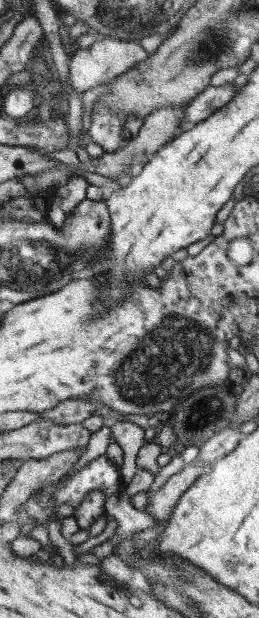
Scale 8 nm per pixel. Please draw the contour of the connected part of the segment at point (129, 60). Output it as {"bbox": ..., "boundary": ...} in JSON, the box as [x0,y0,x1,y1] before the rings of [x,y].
{"bbox":[68,39,151,95],"boundary":[[[126,39],[101,40],[99,44],[93,44],[91,50],[79,50],[74,54],[73,62],[70,64],[71,73],[68,76],[70,86],[77,95],[85,94],[91,88],[97,88],[97,86],[129,72],[133,66],[145,62],[151,55],[145,52],[143,46],[140,46],[137,42],[128,42]]]}

